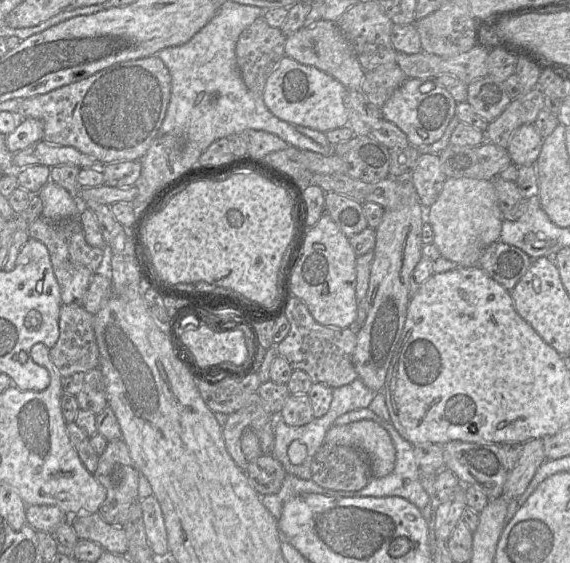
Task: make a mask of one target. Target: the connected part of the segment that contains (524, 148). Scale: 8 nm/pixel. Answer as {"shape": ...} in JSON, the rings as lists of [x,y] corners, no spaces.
{"shape":[[[525,124],[512,133],[506,150],[515,165],[534,165],[541,152],[543,141],[544,138],[532,124]]]}

